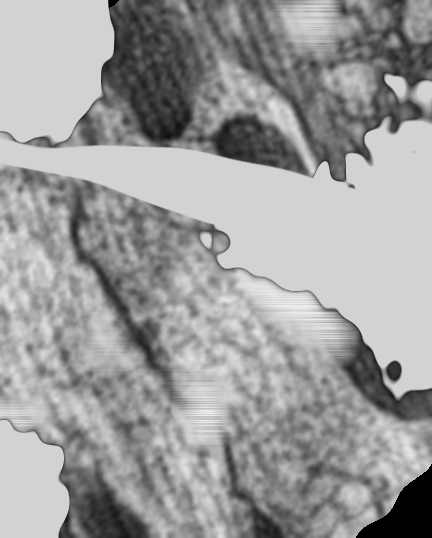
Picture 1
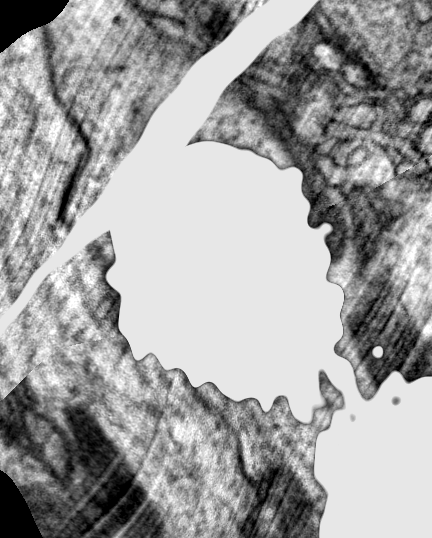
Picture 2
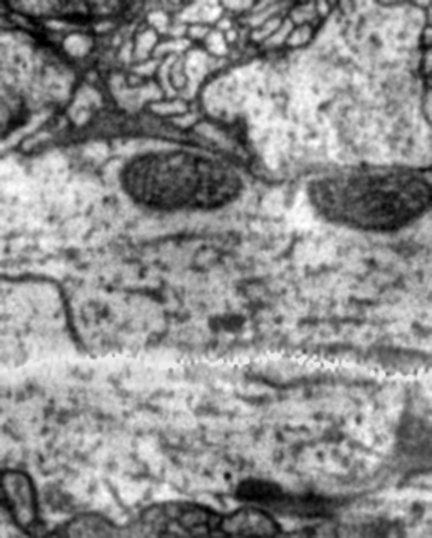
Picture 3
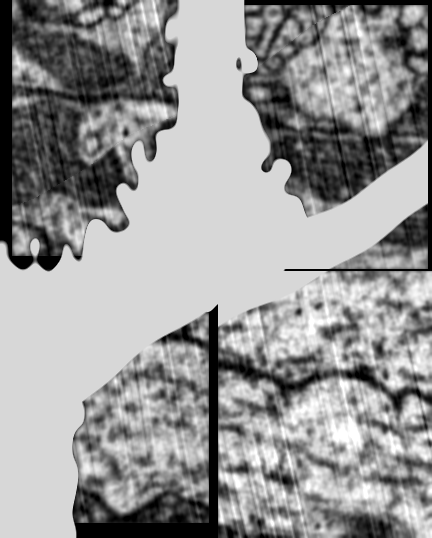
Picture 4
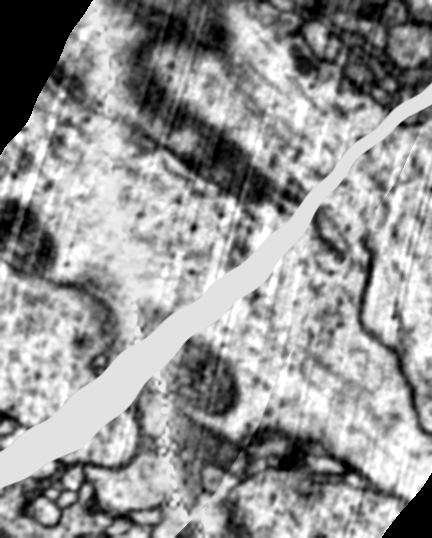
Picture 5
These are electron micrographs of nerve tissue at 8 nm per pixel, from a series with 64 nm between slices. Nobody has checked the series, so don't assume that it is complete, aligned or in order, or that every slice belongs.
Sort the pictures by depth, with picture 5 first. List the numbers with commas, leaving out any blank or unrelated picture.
5, 3, 2, 1, 4

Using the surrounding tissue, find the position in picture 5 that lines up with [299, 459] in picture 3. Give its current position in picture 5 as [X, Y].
[245, 62]

